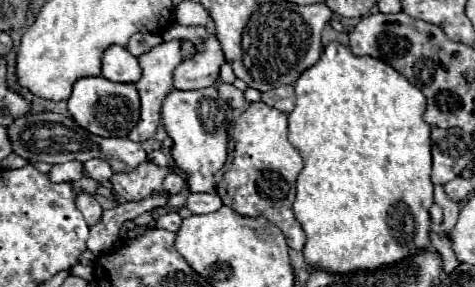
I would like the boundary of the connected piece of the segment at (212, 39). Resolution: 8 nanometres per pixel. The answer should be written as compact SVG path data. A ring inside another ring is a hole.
M211 33L209 39L199 49L205 49L205 51L197 53L193 59L185 59L175 69L175 75L173 75L175 89L191 91L191 89L205 89L215 85L219 67L225 61L221 53L221 45L217 37Z

